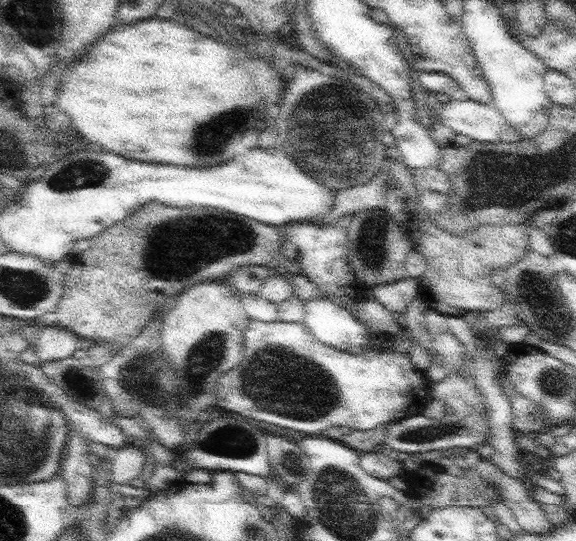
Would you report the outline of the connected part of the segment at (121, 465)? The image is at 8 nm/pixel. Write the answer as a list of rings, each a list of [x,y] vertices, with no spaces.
[[[130,441],[113,452],[111,460],[107,461],[107,467],[111,473],[111,481],[114,484],[130,485],[141,475],[146,463],[146,451],[141,446]]]

